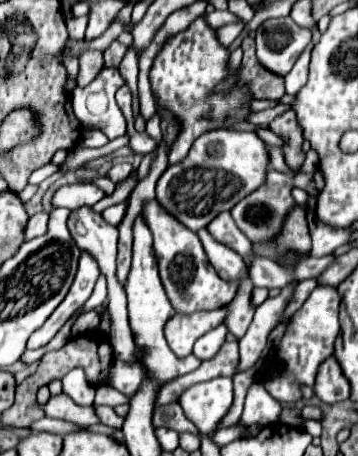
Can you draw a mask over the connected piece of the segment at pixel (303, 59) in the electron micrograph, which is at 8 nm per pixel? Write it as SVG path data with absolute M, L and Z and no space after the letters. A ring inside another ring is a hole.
M312 43L302 51L302 55L298 57L294 69L284 77L284 89L288 95L294 95L298 89L302 89L302 85L306 83L308 77L308 63L310 63L310 51L312 51Z

